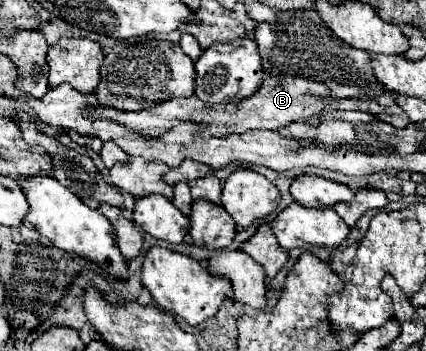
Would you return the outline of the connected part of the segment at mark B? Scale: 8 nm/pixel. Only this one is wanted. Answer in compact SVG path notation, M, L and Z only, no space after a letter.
M267 75L263 85L259 87L259 91L255 91L251 97L239 101L239 103L229 103L229 105L205 105L205 103L195 103L195 97L189 99L169 99L163 103L157 103L153 107L147 107L143 111L137 113L127 113L127 111L117 111L111 107L95 107L93 113L89 113L89 117L101 117L101 119L109 119L113 123L121 123L125 129L137 133L137 135L145 135L149 139L157 139L161 137L165 131L171 131L179 121L191 121L201 125L199 135L203 139L211 139L211 137L225 137L231 133L245 133L249 129L269 129L269 131L277 131L289 123L295 121L303 121L309 125L317 125L317 117L319 113L331 111L331 109L341 109L341 111L365 111L371 115L381 117L385 113L385 121L397 129L403 129L409 125L409 117L405 115L405 111L395 103L395 95L391 91L385 91L381 95L381 99L371 101L371 99L323 99L323 83L311 81L311 79L299 79L299 77L275 77L275 75Z

